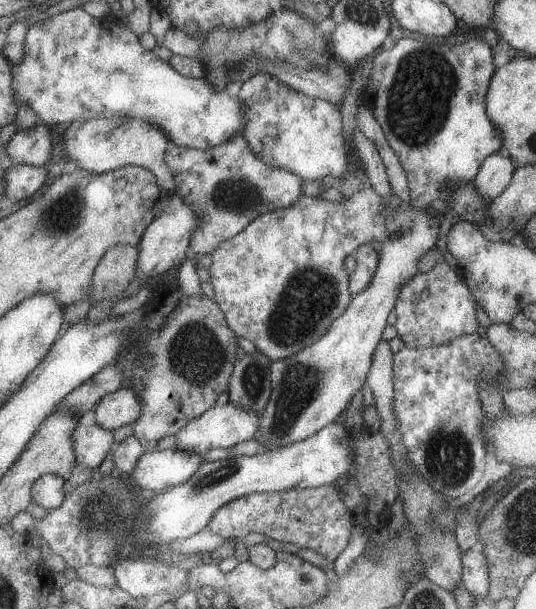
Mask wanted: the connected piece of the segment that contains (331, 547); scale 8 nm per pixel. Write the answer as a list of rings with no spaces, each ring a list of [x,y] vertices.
[[[323,485],[281,492],[254,492],[239,497],[215,513],[209,529],[225,539],[243,540],[250,534],[262,534],[267,539],[311,549],[328,562],[325,567],[327,575],[333,577],[333,561],[349,543],[353,526],[349,509],[342,503],[339,491],[333,485]]]

